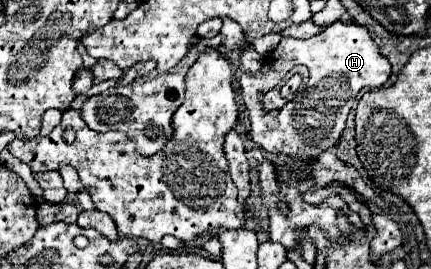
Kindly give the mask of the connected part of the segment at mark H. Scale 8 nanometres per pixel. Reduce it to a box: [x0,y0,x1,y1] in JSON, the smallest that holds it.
[240,22,390,164]

